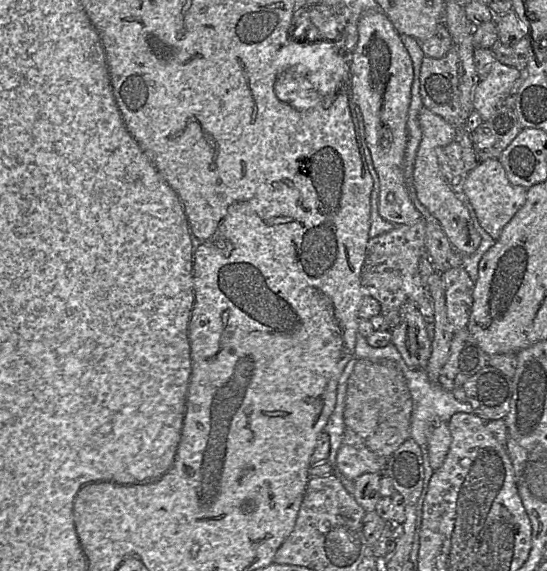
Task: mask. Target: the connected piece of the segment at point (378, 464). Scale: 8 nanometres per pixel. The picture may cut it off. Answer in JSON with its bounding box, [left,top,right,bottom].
[335,429,388,480]

